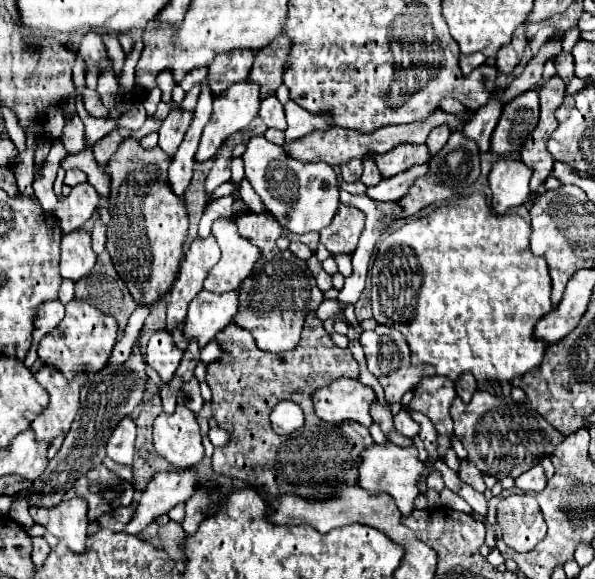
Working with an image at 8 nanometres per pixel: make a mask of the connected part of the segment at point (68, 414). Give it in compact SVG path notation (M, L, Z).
M44 365L36 373L36 381L48 391L50 405L42 415L28 413L26 417L30 419L36 441L52 443L58 435L70 431L70 423L78 413L80 387L86 383L86 377L78 375L72 383L68 383L58 369Z

